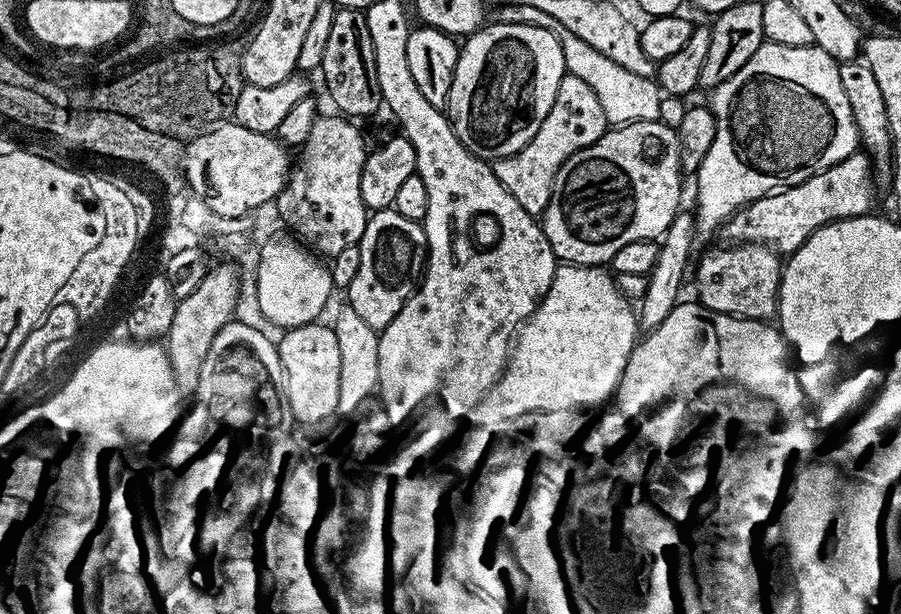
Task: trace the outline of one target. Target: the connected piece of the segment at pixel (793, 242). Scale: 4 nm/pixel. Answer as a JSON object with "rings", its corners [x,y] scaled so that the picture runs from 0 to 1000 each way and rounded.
{"rings":[[[951,244],[939,257],[935,257],[935,264],[895,290],[895,296],[886,296],[886,303],[856,313],[852,319],[847,319],[829,332],[827,339],[820,339],[810,357],[804,360],[801,379],[804,378],[805,388],[808,389],[805,393],[811,394],[814,399],[846,397],[862,414],[878,414],[886,407],[886,401],[890,401],[890,394],[895,388],[899,388],[899,381],[903,381],[903,375],[908,375],[921,362],[964,350],[969,344],[968,331],[972,326],[972,306],[974,308],[974,300],[970,292],[968,262],[959,252],[958,246]]]}

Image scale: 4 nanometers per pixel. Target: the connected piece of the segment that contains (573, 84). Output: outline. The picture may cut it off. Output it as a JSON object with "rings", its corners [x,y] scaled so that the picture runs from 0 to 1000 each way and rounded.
{"rings":[[[628,121],[619,140],[615,173],[610,173],[610,186],[606,186],[606,192],[602,192],[602,205],[597,205],[597,218],[593,218],[593,225],[588,225],[588,231],[584,231],[584,238],[569,254],[545,262],[546,280],[553,296],[570,316],[570,329],[575,329],[579,342],[596,355],[603,353],[624,264],[628,264],[633,251],[664,231],[676,207],[673,179],[668,179],[668,166],[664,166],[659,147],[655,147],[646,127]]]}

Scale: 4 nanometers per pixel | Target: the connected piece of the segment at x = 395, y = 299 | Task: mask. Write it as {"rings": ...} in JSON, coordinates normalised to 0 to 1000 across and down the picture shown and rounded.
{"rings":[[[436,337],[426,339],[408,352],[398,401],[397,446],[393,446],[393,459],[384,472],[384,489],[408,531],[425,537],[443,511],[469,451],[475,422],[471,368],[465,358],[446,355]]]}

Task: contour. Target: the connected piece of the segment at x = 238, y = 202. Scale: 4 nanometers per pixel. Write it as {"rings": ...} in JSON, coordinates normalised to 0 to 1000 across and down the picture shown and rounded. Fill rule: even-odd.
{"rings":[[[245,199],[208,230],[202,248],[202,272],[214,321],[230,327],[239,349],[266,352],[305,327],[320,295],[320,252],[321,243],[305,220],[273,212],[273,205],[261,199]]]}

